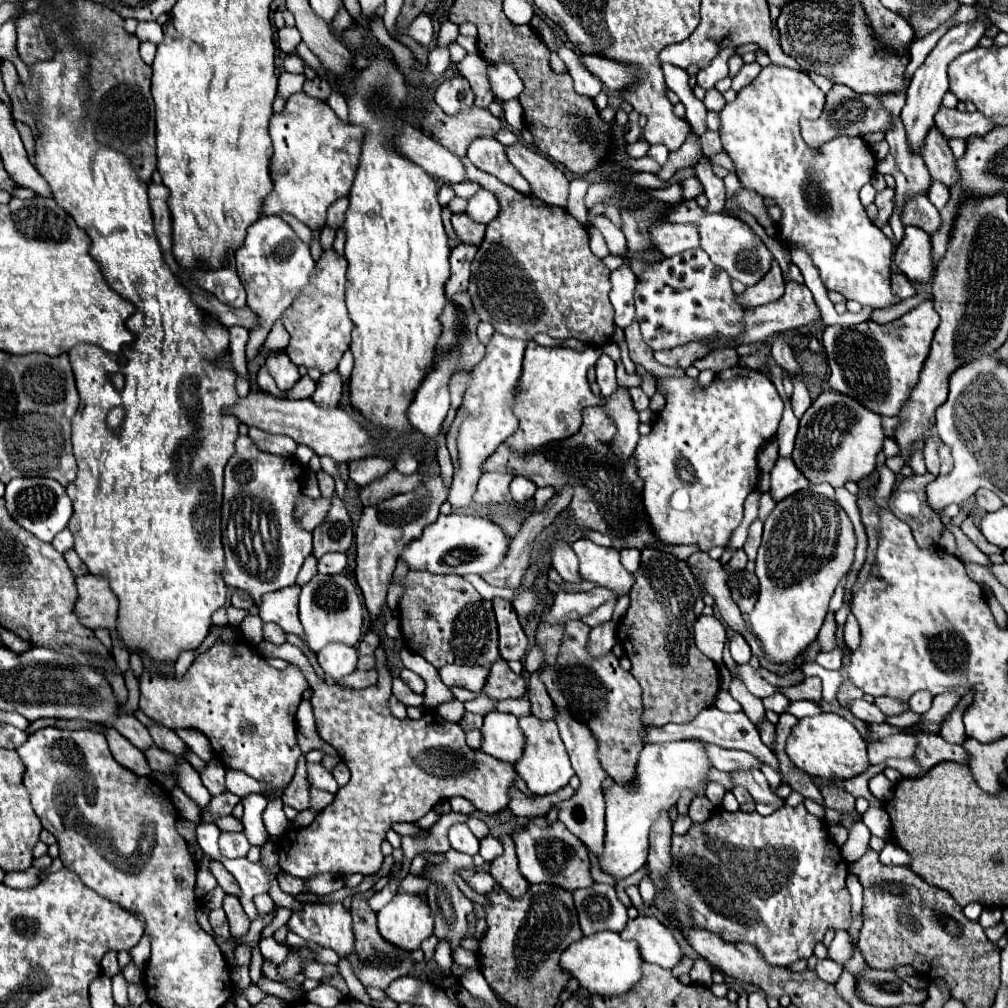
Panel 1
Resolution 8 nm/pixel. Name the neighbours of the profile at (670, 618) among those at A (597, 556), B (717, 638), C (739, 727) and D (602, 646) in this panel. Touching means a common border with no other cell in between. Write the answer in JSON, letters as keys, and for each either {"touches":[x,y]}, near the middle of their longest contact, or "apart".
{"A":{"touches":[633,583]},"B":{"touches":[697,646]},"C":{"touches":[678,723]},"D":{"touches":[615,632]}}

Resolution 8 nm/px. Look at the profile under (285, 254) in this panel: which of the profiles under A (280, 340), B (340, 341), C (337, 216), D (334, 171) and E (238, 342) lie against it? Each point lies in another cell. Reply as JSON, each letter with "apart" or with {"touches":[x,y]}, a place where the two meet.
{"A":{"touches":[269,331]},"B":{"touches":[299,291]},"C":"apart","D":{"touches":[270,214]},"E":{"touches":[245,347]}}

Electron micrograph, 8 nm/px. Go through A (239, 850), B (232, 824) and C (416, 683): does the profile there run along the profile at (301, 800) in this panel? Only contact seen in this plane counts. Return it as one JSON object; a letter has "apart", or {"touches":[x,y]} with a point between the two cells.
{"A":"apart","B":"apart","C":"apart"}

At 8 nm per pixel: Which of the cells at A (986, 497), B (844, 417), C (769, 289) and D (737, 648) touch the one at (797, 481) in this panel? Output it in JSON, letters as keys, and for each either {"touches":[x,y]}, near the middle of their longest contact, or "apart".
{"A":"apart","B":{"touches":[799,471]},"C":"apart","D":"apart"}

